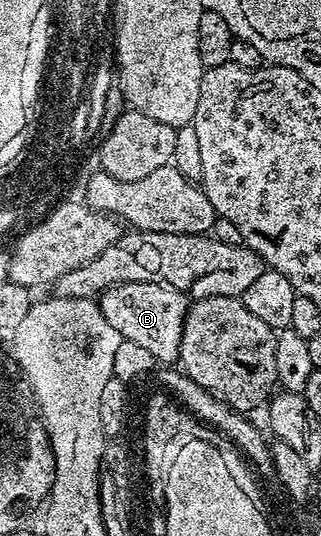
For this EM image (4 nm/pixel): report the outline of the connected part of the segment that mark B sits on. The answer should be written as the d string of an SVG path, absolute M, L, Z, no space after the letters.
M160 282L121 283L98 294L97 304L122 340L146 347L156 362L175 363L180 360L179 348L183 343L183 328L187 322L187 297L184 290Z

